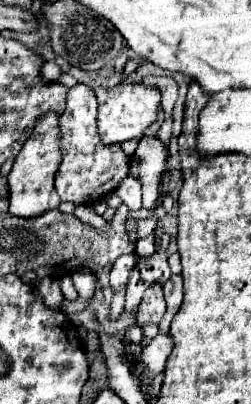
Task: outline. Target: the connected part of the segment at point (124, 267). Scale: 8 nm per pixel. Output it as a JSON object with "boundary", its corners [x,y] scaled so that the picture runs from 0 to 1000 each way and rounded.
{"boundary":[[[486,631],[462,641],[446,671],[438,671],[438,705],[446,705],[446,720],[478,720],[502,696],[510,696],[510,681],[518,681],[518,666],[534,661],[534,646],[542,636],[534,631]]]}

